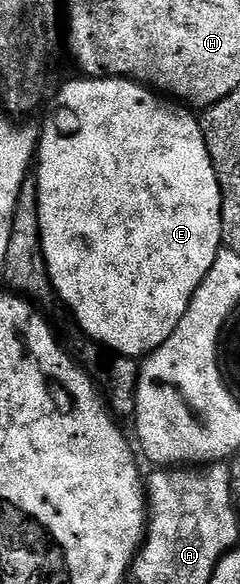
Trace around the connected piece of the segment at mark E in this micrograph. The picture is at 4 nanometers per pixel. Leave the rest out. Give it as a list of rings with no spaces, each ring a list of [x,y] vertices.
[[[82,76],[79,79],[79,82],[68,83],[55,96],[54,103],[50,106],[50,115],[47,116],[46,123],[40,126],[36,151],[36,181],[44,260],[48,264],[53,293],[69,300],[70,306],[74,306],[79,331],[85,337],[87,334],[99,347],[122,354],[126,358],[142,360],[153,354],[156,348],[160,348],[160,344],[164,344],[164,340],[168,340],[172,332],[176,332],[176,324],[180,324],[184,312],[188,312],[188,304],[196,288],[200,288],[204,276],[208,276],[212,264],[216,264],[219,250],[223,249],[220,184],[216,180],[216,168],[212,168],[212,160],[208,156],[201,121],[189,109],[179,108],[163,100],[155,91],[128,78]]]

